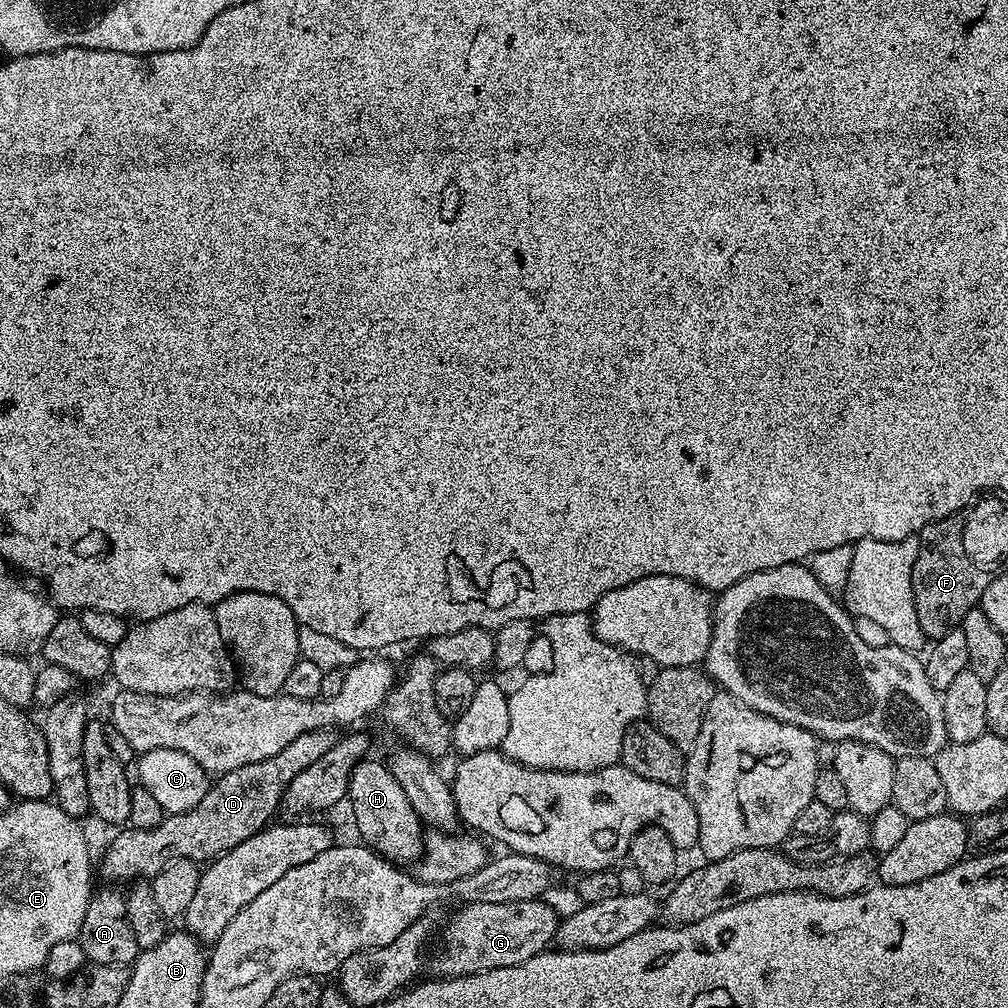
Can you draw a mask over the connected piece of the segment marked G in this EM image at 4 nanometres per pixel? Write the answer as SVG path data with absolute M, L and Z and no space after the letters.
M541 898L509 904L468 902L460 906L444 932L444 957L440 960L444 967L443 975L469 976L486 970L518 966L545 951L555 941L556 928L561 921L546 901Z

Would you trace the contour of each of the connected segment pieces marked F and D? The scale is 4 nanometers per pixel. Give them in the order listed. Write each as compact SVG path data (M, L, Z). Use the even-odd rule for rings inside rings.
M933 524L924 529L920 540L920 549L912 571L912 589L914 590L914 610L918 610L918 626L929 641L942 638L951 628L957 627L970 609L979 605L986 590L984 576L964 560L950 556L950 552L938 552L938 530Z
M335 727L304 732L296 741L290 742L279 756L217 775L211 781L206 798L202 798L202 802L198 802L192 810L165 815L164 821L153 828L121 827L117 831L120 833L109 842L105 850L104 861L101 864L99 861L99 875L101 872L108 882L136 882L141 878L158 875L175 860L208 862L221 852L228 852L238 846L238 842L268 827L275 817L272 815L276 808L278 812L281 807L290 781L302 770L306 770L306 766L318 762L318 758L322 758L322 754L326 754L326 750L330 750L337 739Z

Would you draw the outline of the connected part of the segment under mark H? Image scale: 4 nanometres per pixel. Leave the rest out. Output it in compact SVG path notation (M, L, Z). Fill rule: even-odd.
M372 759L360 760L358 766L354 766L348 783L346 800L347 803L352 803L352 816L356 819L356 828L361 836L359 839L384 859L400 866L408 866L408 863L411 865L424 855L425 825L414 806L410 806L406 790L398 786L398 778L390 774L387 763L380 761L379 764Z

